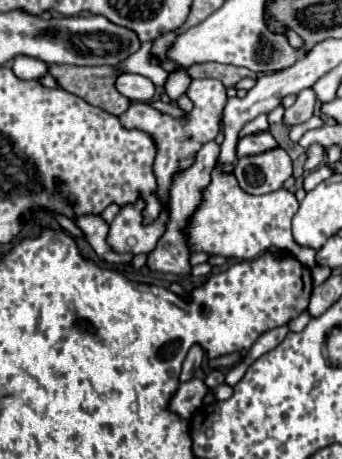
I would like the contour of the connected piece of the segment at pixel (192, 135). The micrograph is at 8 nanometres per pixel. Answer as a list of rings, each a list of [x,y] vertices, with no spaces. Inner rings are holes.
[[[194,79],[186,91],[190,101],[194,103],[192,111],[184,115],[184,119],[176,119],[172,115],[166,115],[158,109],[154,109],[150,103],[132,103],[126,113],[122,113],[118,119],[126,129],[140,129],[148,133],[156,145],[156,159],[154,159],[154,177],[158,183],[158,201],[162,205],[170,203],[170,187],[172,187],[172,177],[192,161],[196,161],[196,153],[202,149],[204,143],[214,141],[214,137],[220,133],[220,123],[222,123],[222,109],[226,97],[226,87],[216,81],[216,79]]]

